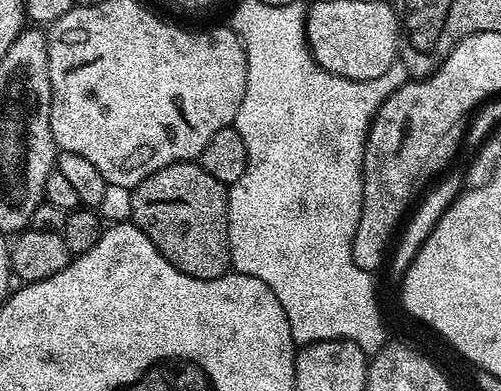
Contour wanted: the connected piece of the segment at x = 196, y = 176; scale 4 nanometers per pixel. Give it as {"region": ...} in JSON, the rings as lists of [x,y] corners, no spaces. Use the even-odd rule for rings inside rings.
{"region":[[[182,162],[163,166],[163,170],[155,170],[143,182],[139,182],[131,190],[131,222],[183,274],[200,280],[214,280],[230,271],[229,263],[229,193],[226,185],[220,184],[207,170],[203,170],[200,163]]]}

